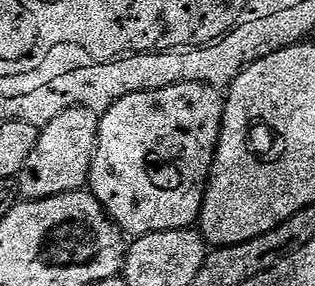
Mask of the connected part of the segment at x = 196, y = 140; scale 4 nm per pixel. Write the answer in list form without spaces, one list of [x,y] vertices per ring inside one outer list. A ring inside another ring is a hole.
[[[174,83],[156,91],[138,91],[121,97],[99,116],[99,139],[96,141],[95,156],[92,159],[89,190],[97,202],[106,209],[111,220],[119,226],[120,231],[128,236],[158,235],[168,231],[181,231],[190,228],[198,220],[203,207],[203,194],[207,191],[207,181],[211,178],[211,163],[215,159],[215,147],[219,143],[219,134],[223,124],[224,96],[220,88],[210,87],[208,83]]]

